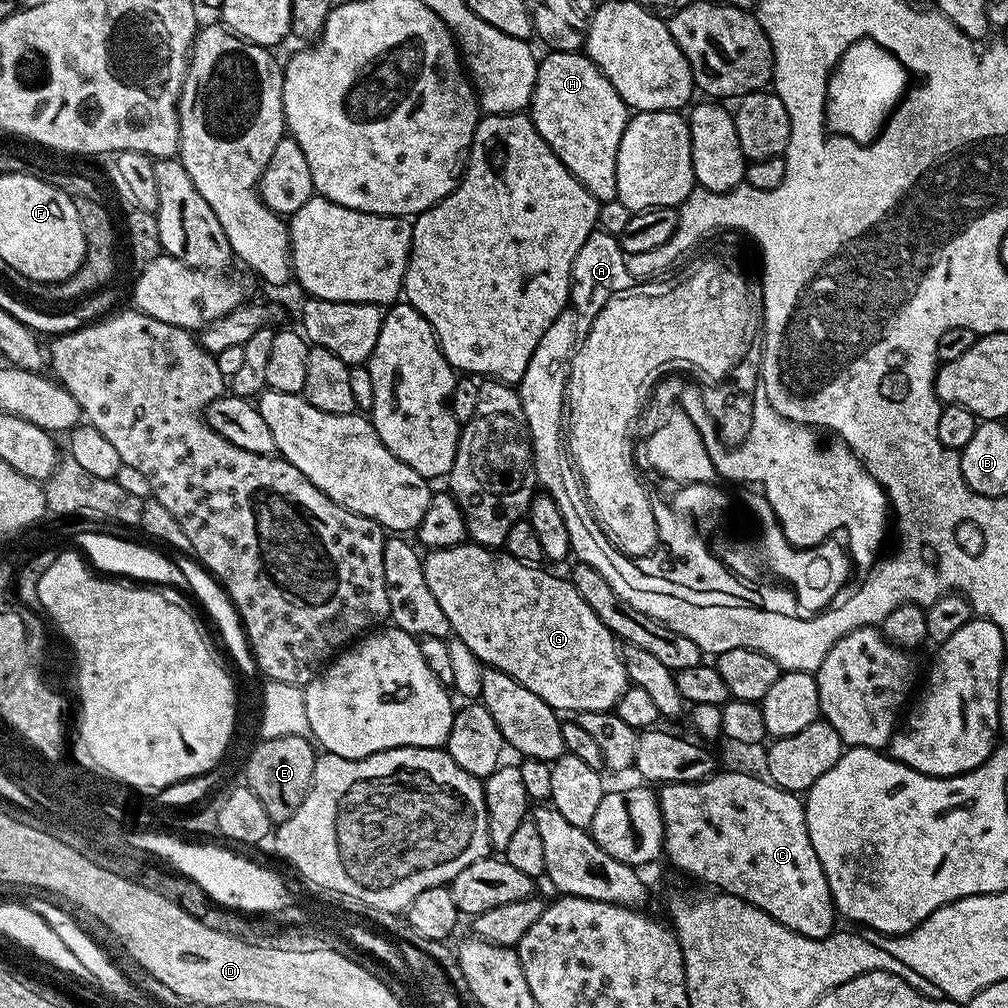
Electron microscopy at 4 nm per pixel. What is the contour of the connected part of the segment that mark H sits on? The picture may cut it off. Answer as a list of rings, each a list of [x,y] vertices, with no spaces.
[[[549,51],[547,55],[548,57],[546,57],[545,60],[543,57],[536,65],[536,81],[534,82],[532,103],[530,105],[531,122],[538,130],[538,134],[542,134],[542,138],[550,146],[550,150],[554,150],[554,154],[562,162],[562,166],[566,166],[566,170],[570,170],[570,174],[574,174],[574,178],[578,178],[578,182],[582,182],[582,186],[586,186],[586,190],[590,190],[590,194],[594,194],[596,200],[601,202],[615,200],[616,191],[618,190],[618,142],[622,142],[622,130],[626,130],[626,126],[628,125],[630,109],[627,104],[622,102],[618,90],[614,90],[614,86],[610,86],[608,79],[597,70],[594,66],[594,62],[583,51]]]

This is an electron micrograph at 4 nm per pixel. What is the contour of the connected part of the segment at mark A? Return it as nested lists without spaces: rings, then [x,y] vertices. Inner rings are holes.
[[[601,230],[590,234],[586,242],[582,242],[582,250],[578,250],[578,258],[574,258],[572,267],[572,285],[570,286],[571,311],[576,311],[574,328],[577,333],[583,334],[591,330],[593,313],[596,313],[600,304],[606,298],[621,295],[633,287],[633,273],[628,270],[628,257],[625,256],[617,237]]]

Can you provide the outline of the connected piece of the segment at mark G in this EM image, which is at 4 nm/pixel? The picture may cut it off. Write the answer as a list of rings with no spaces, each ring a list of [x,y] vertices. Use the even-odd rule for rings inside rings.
[[[471,542],[449,548],[434,548],[427,555],[423,557],[426,586],[430,586],[434,599],[438,601],[438,606],[442,606],[442,614],[446,614],[454,636],[461,639],[470,648],[481,665],[497,668],[510,674],[510,678],[522,682],[522,686],[526,686],[526,690],[534,690],[534,694],[538,694],[538,698],[542,698],[551,708],[557,709],[561,713],[610,712],[615,709],[618,698],[622,698],[622,694],[628,689],[630,683],[626,674],[624,657],[618,647],[616,637],[600,621],[598,614],[594,614],[594,610],[590,610],[590,606],[586,606],[586,602],[582,602],[582,594],[578,594],[578,590],[574,590],[571,579],[564,577],[563,580],[560,576],[551,576],[550,573],[543,572],[545,570],[543,567],[523,564],[503,550],[483,548],[482,545]]]

